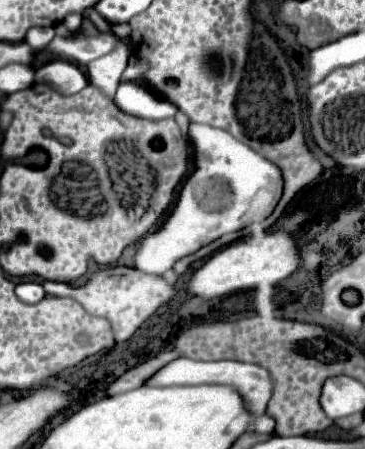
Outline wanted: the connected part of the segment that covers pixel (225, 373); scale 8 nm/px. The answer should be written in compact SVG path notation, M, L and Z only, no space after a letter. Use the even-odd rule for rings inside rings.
M175 359L169 365L165 365L161 371L157 371L157 375L153 375L153 379L147 381L147 385L151 387L169 387L169 385L231 385L235 387L251 413L261 415L265 413L265 407L271 399L271 391L273 391L273 379L269 375L269 371L265 371L259 365L251 365L251 363L239 363L239 361L195 361L195 359Z

